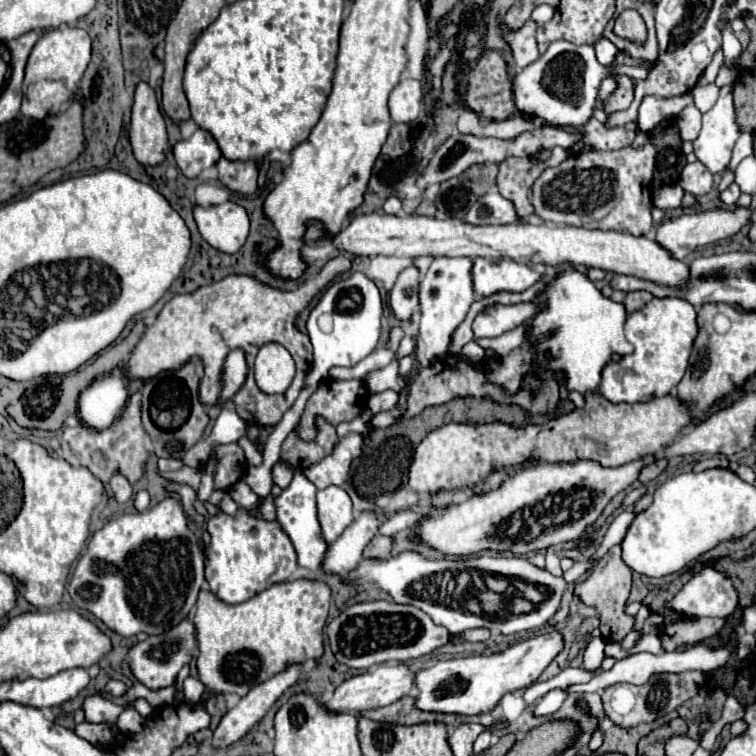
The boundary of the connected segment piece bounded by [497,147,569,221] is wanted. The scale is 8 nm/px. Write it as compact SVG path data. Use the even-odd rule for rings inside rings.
M555 147L553 155L545 163L537 163L535 159L529 157L507 157L499 165L499 175L497 175L497 189L505 199L513 201L513 207L519 215L519 221L527 215L533 215L535 209L531 205L531 185L535 179L547 169L547 167L557 167L569 157L569 151Z

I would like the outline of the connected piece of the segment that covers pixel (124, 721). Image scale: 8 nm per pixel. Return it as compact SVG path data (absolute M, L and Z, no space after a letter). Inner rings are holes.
M125 709L119 715L117 725L123 733L139 733L143 729L143 717L135 709Z

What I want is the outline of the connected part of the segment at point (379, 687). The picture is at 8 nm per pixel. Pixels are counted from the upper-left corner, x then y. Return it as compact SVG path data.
M399 663L399 665L379 665L373 671L355 675L347 681L343 681L333 697L329 701L323 703L323 707L331 713L361 713L367 709L377 709L377 707L385 707L397 699L401 699L409 689L413 687L413 673L409 673L409 669Z

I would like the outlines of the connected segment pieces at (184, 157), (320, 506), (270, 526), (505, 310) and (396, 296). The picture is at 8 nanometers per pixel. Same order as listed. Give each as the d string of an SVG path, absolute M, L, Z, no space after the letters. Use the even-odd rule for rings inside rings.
M201 127L191 135L191 139L179 141L173 153L185 177L197 177L203 169L213 167L221 157L215 137Z
M335 485L317 491L317 511L325 543L335 541L353 523L351 499L341 487Z
M239 509L235 517L225 513L211 517L207 531L211 533L211 545L205 551L205 579L211 593L227 605L243 603L275 583L293 579L293 575L299 571L293 543L279 523L257 519Z
M519 303L519 305L509 305L509 307L507 305L487 307L483 313L475 317L473 333L475 337L499 337L523 325L537 311L539 311L539 305L535 303Z
M409 265L401 271L395 287L389 293L389 305L395 317L411 319L413 309L419 303L417 287L419 287L419 269L415 265Z

